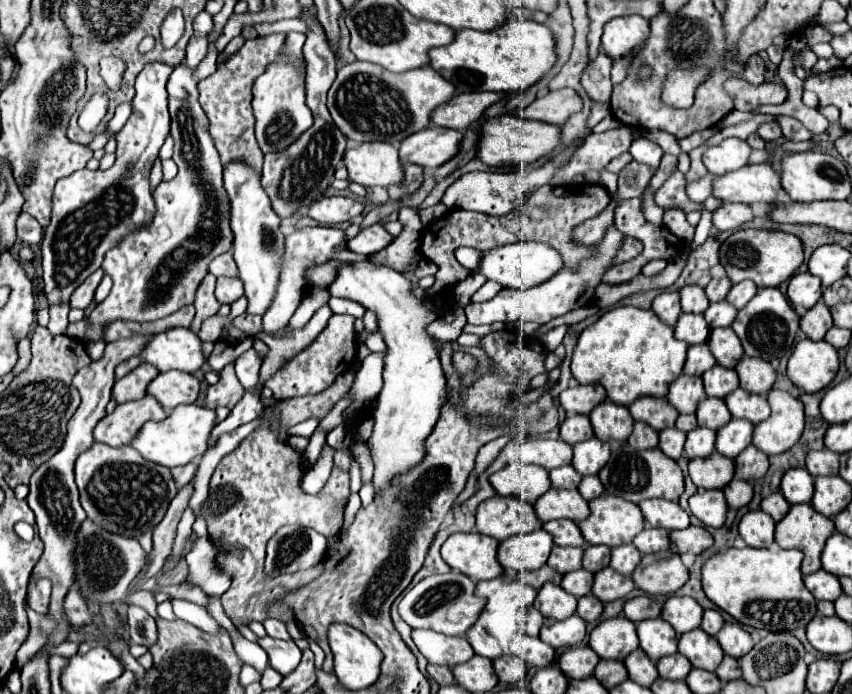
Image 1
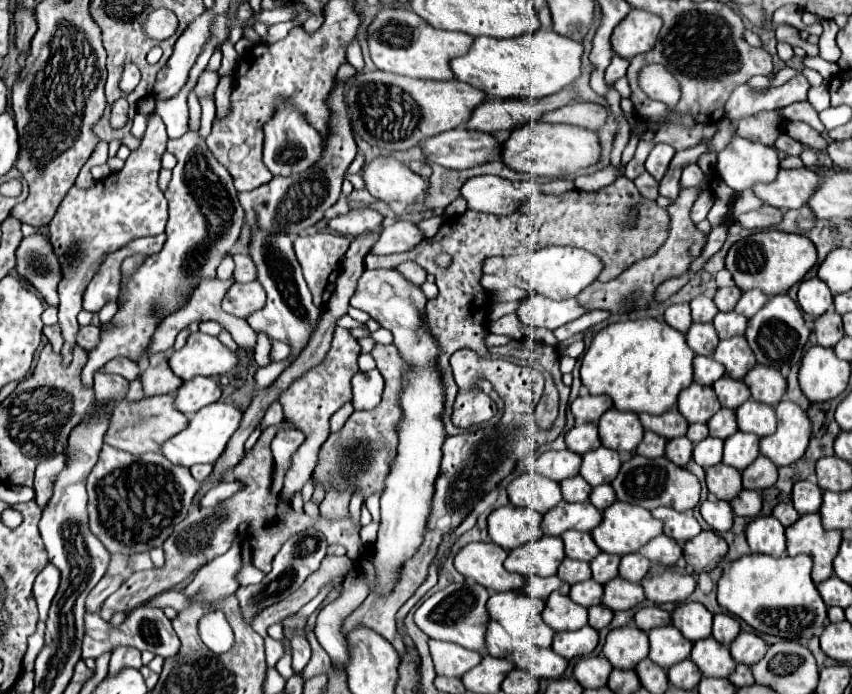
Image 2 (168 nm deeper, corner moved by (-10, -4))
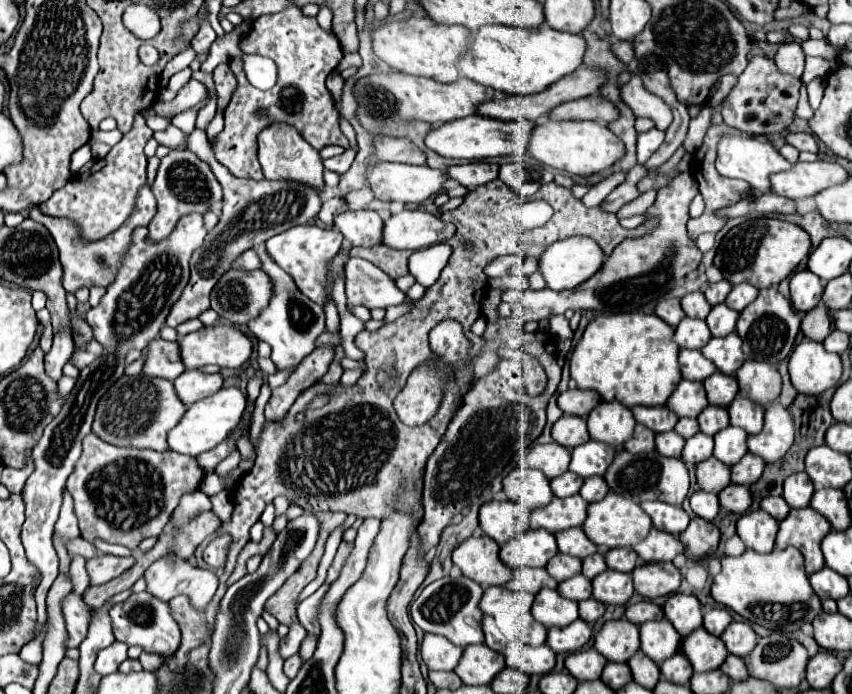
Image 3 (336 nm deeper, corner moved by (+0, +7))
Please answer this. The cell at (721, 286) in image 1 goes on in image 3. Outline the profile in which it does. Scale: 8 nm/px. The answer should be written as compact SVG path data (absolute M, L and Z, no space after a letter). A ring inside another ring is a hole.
M720 280L716 284L708 284L708 288L704 290L704 294L706 294L706 300L712 306L716 306L716 304L722 304L726 300L726 296L728 296L730 290L732 290L732 284L728 280Z

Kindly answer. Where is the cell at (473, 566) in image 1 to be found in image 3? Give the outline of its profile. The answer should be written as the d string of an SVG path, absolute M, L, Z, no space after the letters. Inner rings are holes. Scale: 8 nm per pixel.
M484 534L472 536L454 548L452 562L466 578L482 586L504 586L512 580L512 568L504 566L498 558L498 550L500 546L492 538Z

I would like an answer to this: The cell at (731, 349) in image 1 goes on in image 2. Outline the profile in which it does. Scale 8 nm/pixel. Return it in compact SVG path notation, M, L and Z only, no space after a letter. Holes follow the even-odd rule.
M732 337L718 343L714 359L724 365L726 375L734 379L744 379L744 375L756 365L754 353L744 337Z

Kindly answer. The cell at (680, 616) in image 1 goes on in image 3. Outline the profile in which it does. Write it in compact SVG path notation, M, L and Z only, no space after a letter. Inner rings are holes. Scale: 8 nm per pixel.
M672 594L664 604L664 614L682 636L702 626L702 604L692 594Z

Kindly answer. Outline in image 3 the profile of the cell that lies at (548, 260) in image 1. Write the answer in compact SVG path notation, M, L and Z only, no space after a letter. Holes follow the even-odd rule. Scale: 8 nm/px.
M576 236L550 244L538 256L538 272L552 290L570 290L602 266L604 252L592 238Z

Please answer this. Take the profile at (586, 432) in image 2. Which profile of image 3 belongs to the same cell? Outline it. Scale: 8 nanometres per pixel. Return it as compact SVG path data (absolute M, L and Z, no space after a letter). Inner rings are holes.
M562 416L554 426L552 426L552 438L566 446L566 448L574 448L580 446L584 442L590 440L588 428L586 428L586 418L582 416Z

